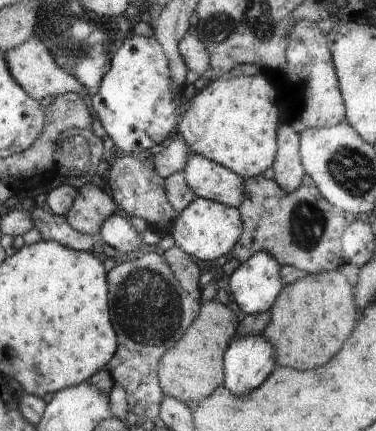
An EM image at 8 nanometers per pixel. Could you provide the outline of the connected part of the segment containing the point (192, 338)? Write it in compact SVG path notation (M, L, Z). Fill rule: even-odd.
M217 298L205 303L199 318L194 319L179 342L169 348L158 361L157 377L162 392L185 403L199 403L218 390L226 375L223 371L223 356L231 346L230 340L234 338L236 326L238 318L230 307L224 306Z

